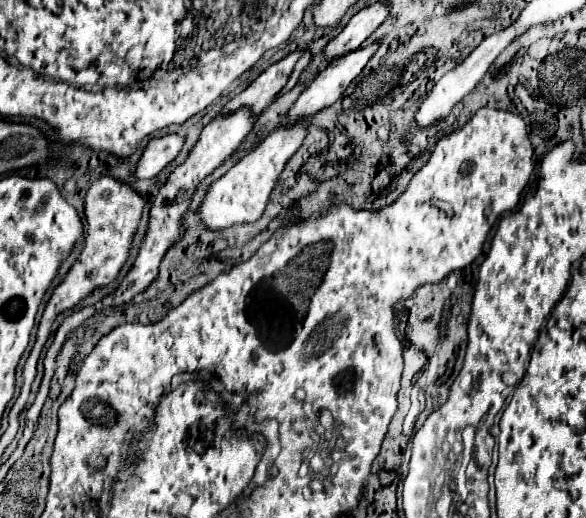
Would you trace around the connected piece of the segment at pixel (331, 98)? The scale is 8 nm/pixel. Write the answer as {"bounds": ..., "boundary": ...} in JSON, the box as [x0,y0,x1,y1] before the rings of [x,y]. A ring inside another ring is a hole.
{"bounds":[282,42,380,124],"boundary":[[[372,42],[366,48],[360,48],[352,54],[346,54],[344,58],[332,62],[326,70],[318,74],[318,78],[300,94],[298,102],[290,108],[288,116],[282,120],[282,124],[294,124],[302,116],[312,116],[316,110],[322,110],[330,104],[334,104],[348,84],[364,70],[372,54],[378,50],[380,42]]]}

